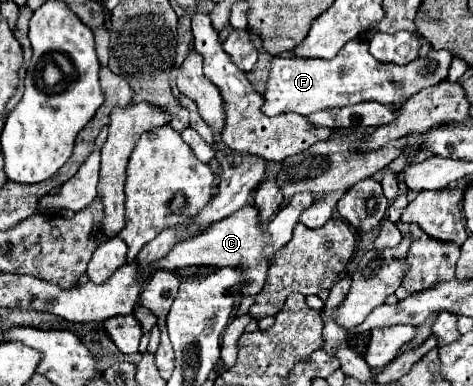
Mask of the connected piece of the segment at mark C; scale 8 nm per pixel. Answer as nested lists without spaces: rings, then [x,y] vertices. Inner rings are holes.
[[[298,192],[294,194],[294,198],[288,202],[288,206],[284,206],[274,218],[272,218],[272,230],[264,228],[258,224],[258,208],[246,204],[244,208],[240,208],[238,212],[226,216],[226,220],[218,220],[214,224],[210,224],[202,234],[188,238],[184,242],[178,242],[168,256],[156,260],[154,264],[150,264],[150,272],[154,270],[170,270],[176,272],[178,268],[186,268],[186,266],[238,266],[244,268],[244,284],[242,284],[242,292],[244,294],[258,294],[264,286],[266,280],[266,270],[270,264],[270,258],[276,250],[280,250],[292,236],[292,228],[298,224],[298,216],[304,208],[308,208],[312,204],[312,192]],[[254,282],[254,288],[246,288],[248,284]]]

